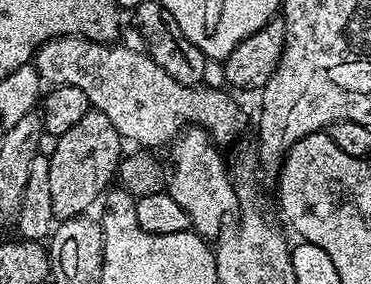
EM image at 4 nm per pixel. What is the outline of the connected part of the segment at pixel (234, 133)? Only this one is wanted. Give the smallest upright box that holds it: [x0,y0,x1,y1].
[32,36,242,148]

